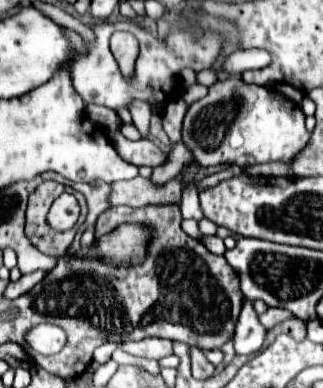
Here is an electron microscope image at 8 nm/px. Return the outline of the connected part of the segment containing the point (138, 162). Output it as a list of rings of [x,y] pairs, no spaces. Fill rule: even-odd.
[[[117,130],[113,134],[113,144],[115,144],[119,156],[123,160],[127,160],[129,164],[135,164],[135,166],[151,166],[151,168],[155,168],[155,166],[161,166],[167,160],[167,154],[161,152],[153,142],[149,142],[145,138],[137,140],[137,142],[127,140],[121,134],[121,130]]]

